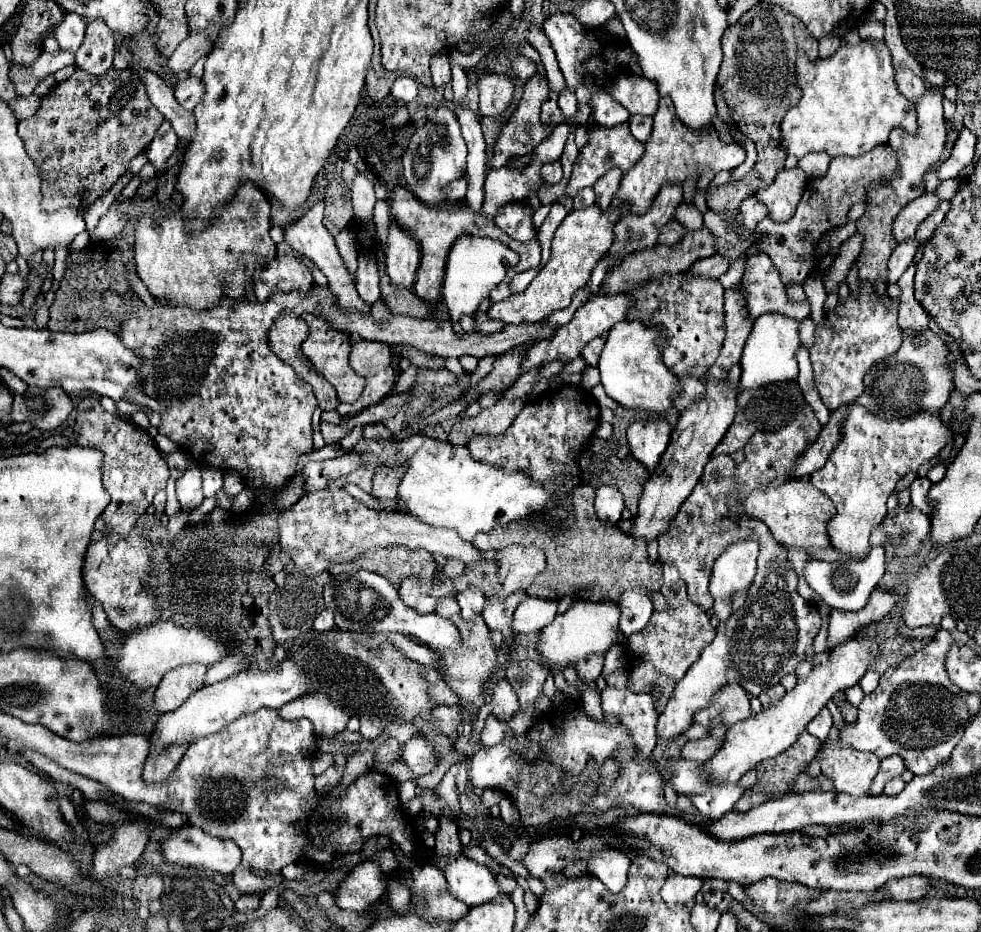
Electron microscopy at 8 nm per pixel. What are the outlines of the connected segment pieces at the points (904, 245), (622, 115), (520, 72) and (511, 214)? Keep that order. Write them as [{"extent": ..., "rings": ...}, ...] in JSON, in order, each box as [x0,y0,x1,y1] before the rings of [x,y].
[{"extent":[887,237,917,283],"rings":[[[909,237],[907,241],[901,241],[895,251],[891,253],[891,259],[889,259],[889,277],[887,277],[887,283],[895,283],[899,281],[899,277],[903,275],[903,271],[913,263],[915,259],[915,253],[917,253],[917,237]]]},{"extent":[591,93,629,127],"rings":[[[595,93],[591,97],[591,107],[593,107],[593,119],[601,127],[615,127],[629,119],[629,111],[621,103],[617,103],[611,95],[605,93]]]},{"extent":[513,57,535,83],"rings":[[[515,57],[513,59],[513,73],[515,73],[515,79],[519,79],[521,83],[525,83],[535,71],[535,63],[527,57]]]},{"extent":[495,201,535,243],"rings":[[[509,201],[495,213],[495,225],[501,227],[509,237],[527,243],[535,239],[533,209],[525,201]]]}]

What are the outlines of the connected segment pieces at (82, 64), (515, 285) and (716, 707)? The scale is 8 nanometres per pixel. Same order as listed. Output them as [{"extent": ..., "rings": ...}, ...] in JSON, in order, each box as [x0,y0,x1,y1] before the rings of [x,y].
[{"extent":[75,21,115,75],"rings":[[[93,21],[91,25],[87,25],[75,65],[91,75],[105,75],[113,67],[113,45],[115,37],[105,21]]]},{"extent":[511,271,539,293],"rings":[[[525,271],[521,275],[515,275],[511,281],[511,293],[523,293],[529,287],[529,283],[533,281],[533,277],[537,277],[537,273],[539,271]]]},{"extent":[708,685,753,727],"rings":[[[725,685],[717,695],[715,701],[708,707],[709,727],[723,723],[731,727],[737,721],[749,719],[753,715],[749,705],[749,695],[741,685]]]}]

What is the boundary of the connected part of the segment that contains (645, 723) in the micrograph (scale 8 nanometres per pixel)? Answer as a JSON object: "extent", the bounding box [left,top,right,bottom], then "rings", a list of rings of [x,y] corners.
{"extent":[601,687,657,761],"rings":[[[605,687],[601,691],[601,705],[605,715],[615,715],[633,739],[633,747],[643,755],[645,761],[651,759],[655,747],[655,723],[657,711],[653,697],[649,693],[633,693],[629,689]]]}

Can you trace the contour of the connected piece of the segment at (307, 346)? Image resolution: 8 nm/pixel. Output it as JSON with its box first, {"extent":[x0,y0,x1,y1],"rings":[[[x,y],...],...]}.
{"extent":[303,315,365,403],"rings":[[[303,315],[305,323],[309,325],[309,337],[303,341],[303,353],[309,357],[309,361],[315,365],[319,373],[323,373],[329,383],[337,389],[337,397],[343,403],[353,403],[359,399],[365,379],[357,375],[351,365],[349,365],[349,353],[351,353],[351,337],[345,335],[343,331],[331,327],[329,321],[321,319],[321,315]]]}

